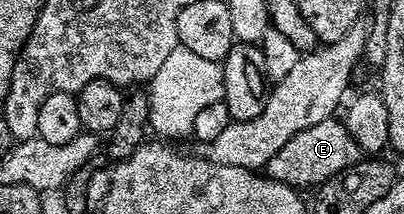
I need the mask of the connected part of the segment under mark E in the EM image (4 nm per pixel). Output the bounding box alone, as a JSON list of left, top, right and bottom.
[264,119,360,191]

